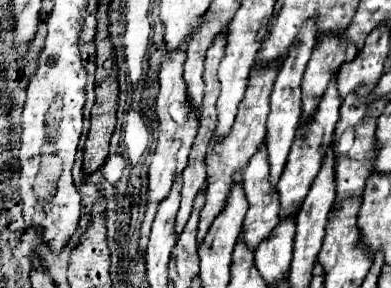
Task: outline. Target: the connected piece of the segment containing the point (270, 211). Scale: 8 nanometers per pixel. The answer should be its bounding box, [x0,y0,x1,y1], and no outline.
[244,140,278,250]

